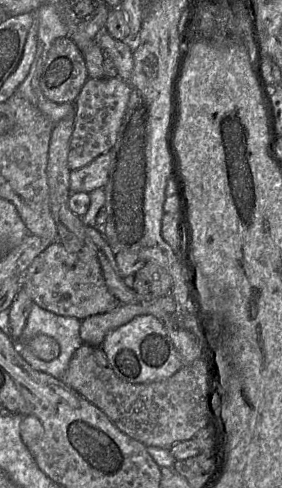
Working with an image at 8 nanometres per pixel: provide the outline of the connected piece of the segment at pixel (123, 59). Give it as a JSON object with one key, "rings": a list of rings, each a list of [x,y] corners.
{"rings":[[[105,27],[99,30],[94,40],[102,51],[112,58],[117,68],[117,77],[128,83],[134,66],[133,51],[130,45],[111,37]]]}

